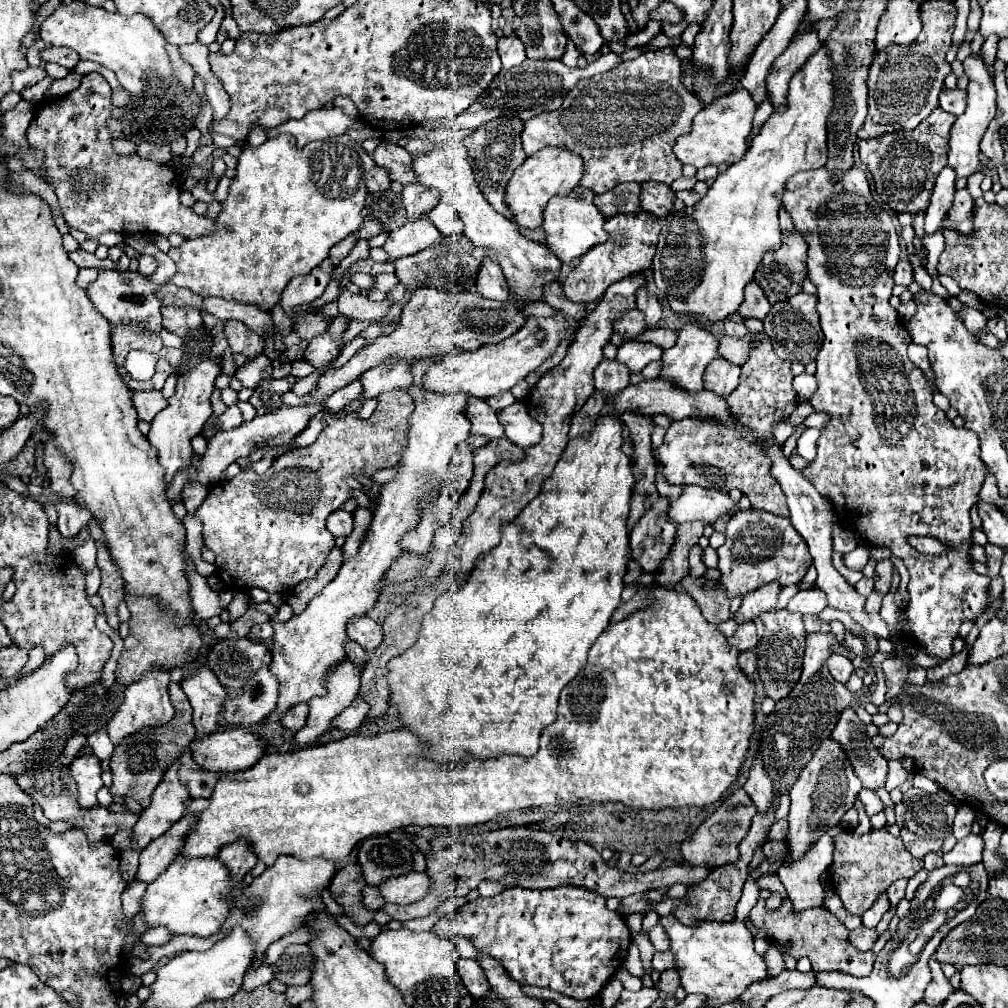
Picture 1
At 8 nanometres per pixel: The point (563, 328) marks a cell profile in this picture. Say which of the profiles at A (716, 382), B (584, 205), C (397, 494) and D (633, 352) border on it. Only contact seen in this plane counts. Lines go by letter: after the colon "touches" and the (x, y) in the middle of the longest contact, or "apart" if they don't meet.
A: apart
B: apart
C: touches (445, 393)
D: apart

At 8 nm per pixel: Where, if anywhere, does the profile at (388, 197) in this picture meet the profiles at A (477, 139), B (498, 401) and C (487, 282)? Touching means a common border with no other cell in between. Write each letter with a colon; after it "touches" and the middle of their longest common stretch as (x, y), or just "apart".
A: apart
B: apart
C: apart

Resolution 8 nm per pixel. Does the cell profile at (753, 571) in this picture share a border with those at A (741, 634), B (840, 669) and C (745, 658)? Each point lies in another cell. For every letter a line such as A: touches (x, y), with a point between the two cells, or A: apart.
A: apart
B: apart
C: apart

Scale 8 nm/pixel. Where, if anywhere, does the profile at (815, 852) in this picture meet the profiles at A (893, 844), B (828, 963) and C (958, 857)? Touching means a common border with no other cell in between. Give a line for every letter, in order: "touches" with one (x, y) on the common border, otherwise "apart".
A: touches (832, 855)
B: touches (804, 909)
C: apart

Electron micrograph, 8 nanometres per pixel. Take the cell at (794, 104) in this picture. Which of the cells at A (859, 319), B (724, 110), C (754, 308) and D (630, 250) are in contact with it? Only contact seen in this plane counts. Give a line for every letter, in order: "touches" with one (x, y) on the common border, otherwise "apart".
A: touches (793, 176)
B: touches (739, 160)
C: touches (743, 294)
D: touches (657, 244)

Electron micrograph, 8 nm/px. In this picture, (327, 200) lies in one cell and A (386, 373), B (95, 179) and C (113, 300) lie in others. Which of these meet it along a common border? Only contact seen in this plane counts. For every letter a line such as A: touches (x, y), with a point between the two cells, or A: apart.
A: apart
B: touches (203, 234)
C: touches (175, 265)

